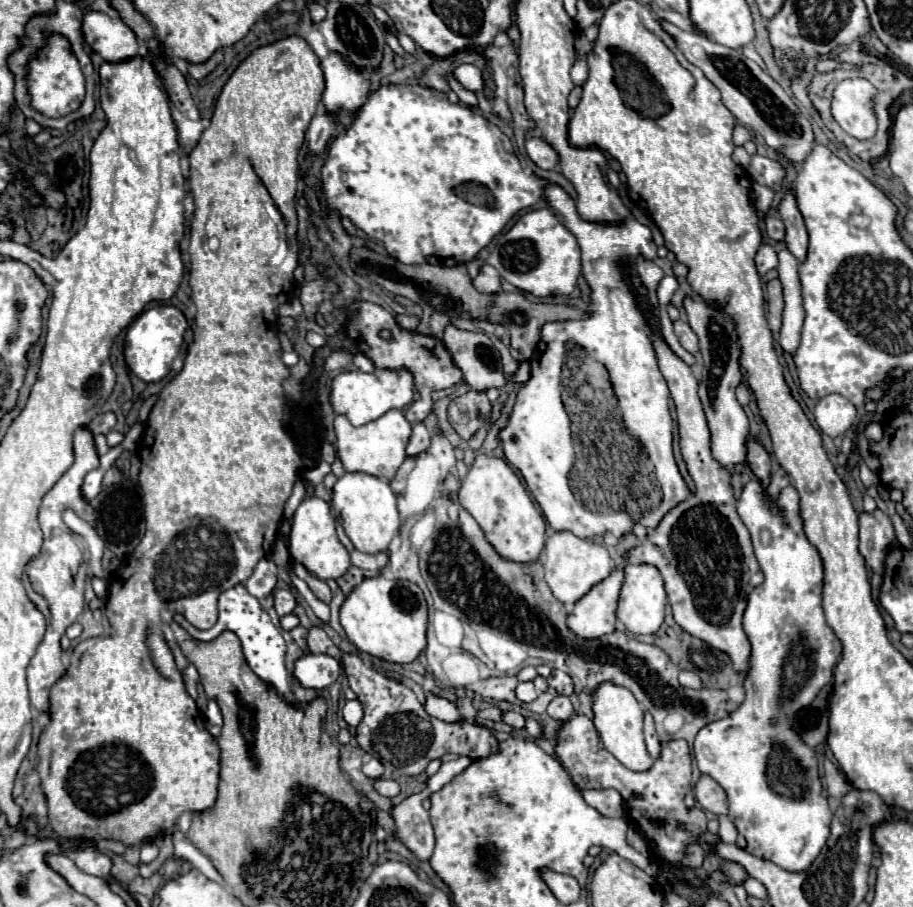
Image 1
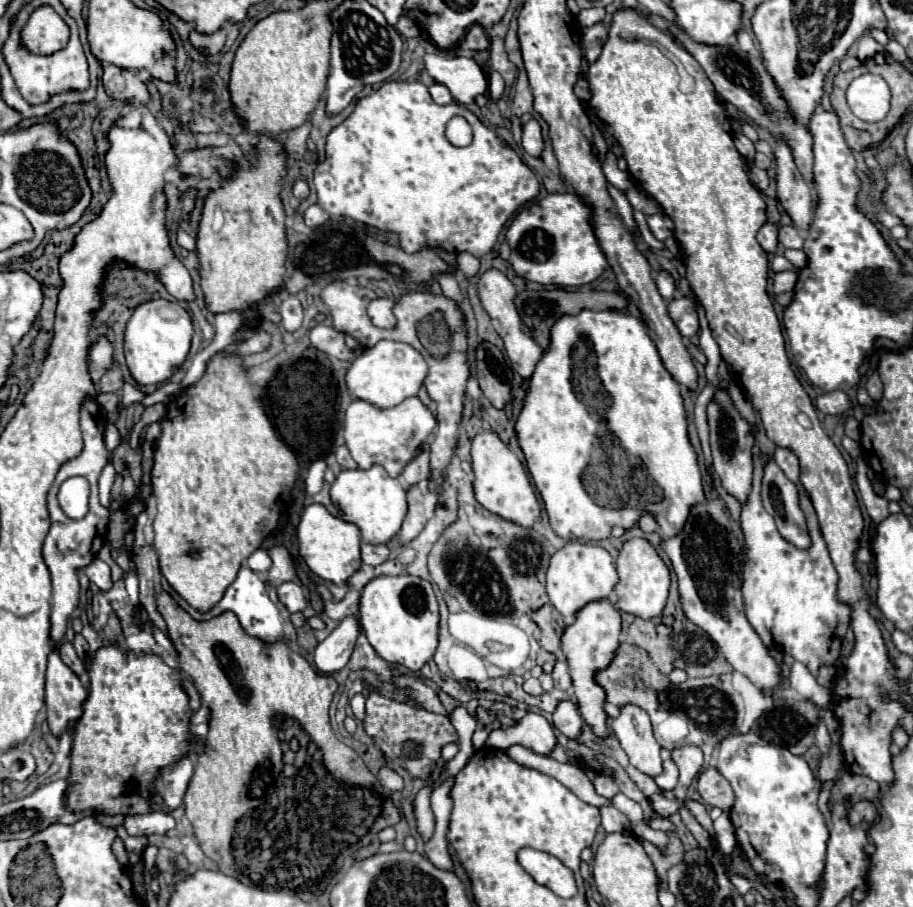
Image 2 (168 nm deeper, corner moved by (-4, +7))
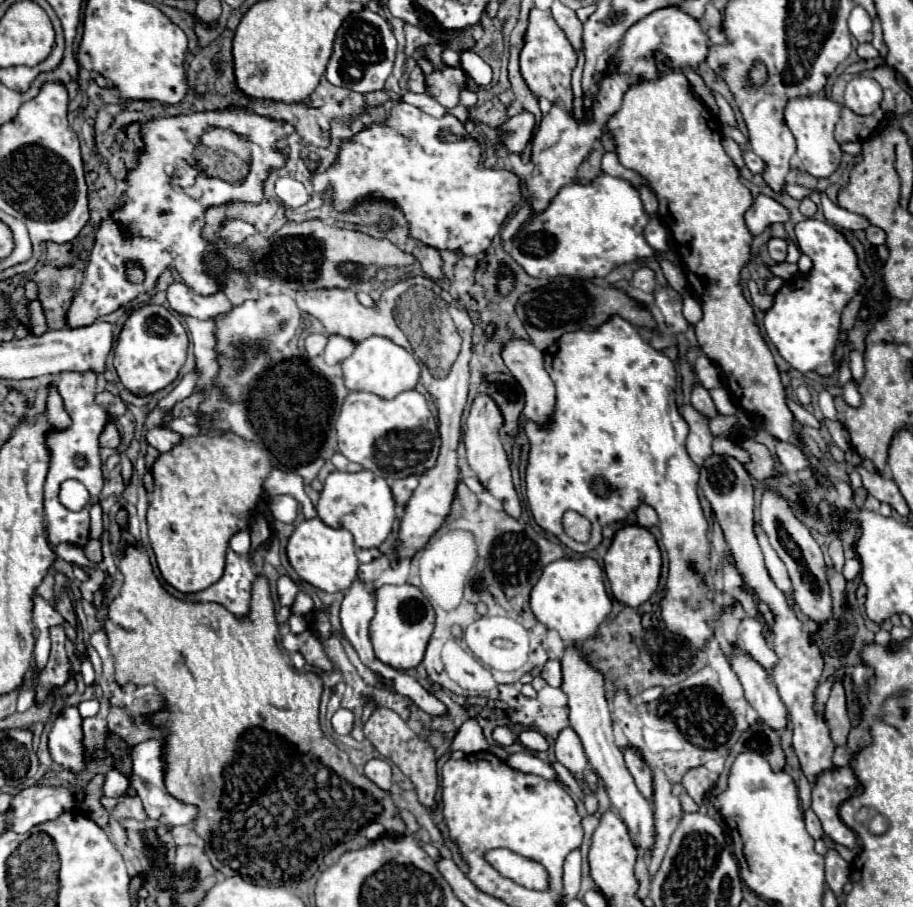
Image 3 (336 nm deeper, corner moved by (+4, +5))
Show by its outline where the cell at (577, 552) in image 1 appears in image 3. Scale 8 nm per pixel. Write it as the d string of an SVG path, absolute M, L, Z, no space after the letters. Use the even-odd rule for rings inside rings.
M563 557L549 563L531 591L531 609L545 627L557 629L565 643L581 643L589 639L595 635L599 623L611 613L603 569L591 557Z

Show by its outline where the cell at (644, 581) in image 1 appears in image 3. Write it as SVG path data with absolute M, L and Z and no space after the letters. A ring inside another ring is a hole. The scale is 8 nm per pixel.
M639 525L623 527L621 531L617 531L605 555L605 573L609 579L611 593L619 603L629 607L639 607L645 601L649 601L657 591L661 577L661 553L655 543L655 537Z

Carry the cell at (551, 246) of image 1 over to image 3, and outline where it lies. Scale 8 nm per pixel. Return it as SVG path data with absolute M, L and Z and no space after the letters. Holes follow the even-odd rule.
M599 175L591 185L565 185L549 203L549 207L537 213L513 239L509 255L527 271L531 277L577 277L577 279L593 279L609 275L617 265L631 263L641 257L651 257L655 251L647 245L643 237L643 229L649 217L645 215L643 203L635 187L627 181Z

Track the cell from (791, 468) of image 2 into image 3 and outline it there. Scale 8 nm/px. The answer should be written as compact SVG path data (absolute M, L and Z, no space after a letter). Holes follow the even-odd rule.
M777 443L775 445L775 457L789 473L797 473L805 467L809 467L809 457L803 453L801 447L795 447L791 443Z

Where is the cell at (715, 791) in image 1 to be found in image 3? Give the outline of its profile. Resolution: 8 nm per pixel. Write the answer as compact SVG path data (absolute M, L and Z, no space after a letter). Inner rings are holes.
M695 767L695 769L687 771L681 781L681 785L689 793L689 797L699 805L705 803L709 791L715 787L715 783L717 783L717 775L707 771L705 767Z

